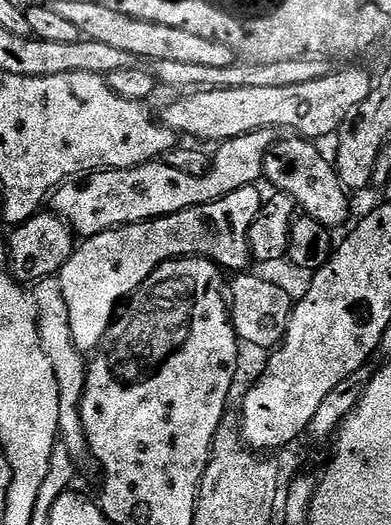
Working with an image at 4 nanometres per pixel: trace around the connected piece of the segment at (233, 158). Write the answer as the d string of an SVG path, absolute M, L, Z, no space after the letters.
M269 128L221 142L218 146L220 155L211 159L204 174L178 172L178 168L170 168L164 160L125 170L97 170L81 174L78 178L68 178L56 187L50 206L81 239L86 239L113 230L116 226L129 226L182 212L186 208L210 204L222 196L230 196L230 192L238 192L238 188L257 185L264 178L264 161L277 140L277 131Z

